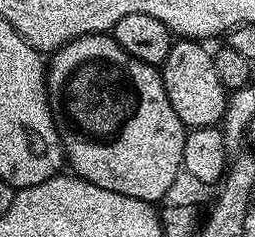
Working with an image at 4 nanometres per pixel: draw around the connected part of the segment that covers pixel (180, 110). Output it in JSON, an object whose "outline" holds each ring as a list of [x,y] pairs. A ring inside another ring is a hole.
{"outline":[[[184,37],[178,38],[171,53],[167,53],[167,61],[159,68],[171,109],[175,109],[179,121],[189,129],[211,127],[220,124],[225,117],[227,92],[219,81],[219,73],[215,73],[210,48],[205,47],[208,46]]]}

